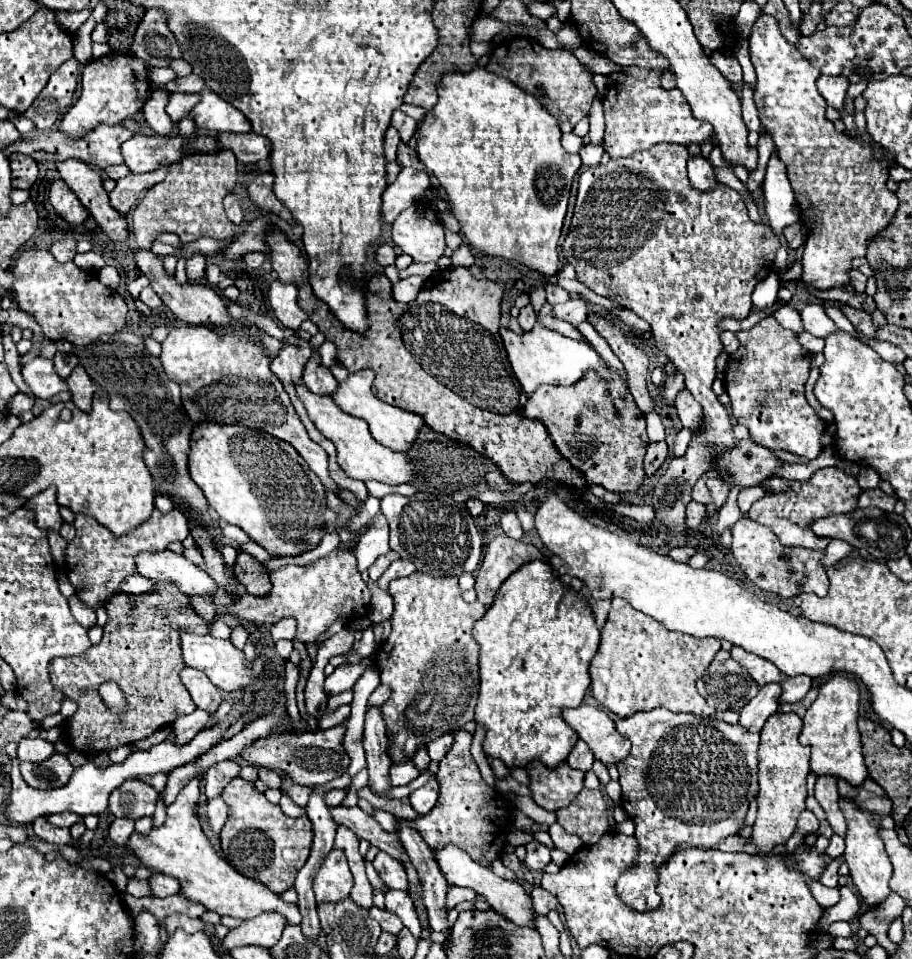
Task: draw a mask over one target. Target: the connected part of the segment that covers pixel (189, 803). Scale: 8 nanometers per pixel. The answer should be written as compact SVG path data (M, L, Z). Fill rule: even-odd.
M196 776L182 788L176 802L168 808L166 822L160 828L154 828L148 836L140 836L134 832L128 840L130 850L140 858L144 866L152 868L154 872L162 872L178 878L182 884L182 892L180 892L182 896L202 902L208 910L220 916L228 914L240 920L250 920L260 912L278 912L288 920L288 924L300 924L302 916L296 904L284 902L278 894L270 892L266 884L242 876L224 858L216 854L214 846L202 832L202 826L194 814L194 804L198 802L200 796L198 786L200 786L200 778Z

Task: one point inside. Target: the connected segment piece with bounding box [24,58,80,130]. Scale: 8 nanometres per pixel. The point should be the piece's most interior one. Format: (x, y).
(49, 107)

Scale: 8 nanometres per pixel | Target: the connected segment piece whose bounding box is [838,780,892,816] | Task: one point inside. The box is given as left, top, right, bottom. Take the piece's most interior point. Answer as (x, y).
(870, 796)

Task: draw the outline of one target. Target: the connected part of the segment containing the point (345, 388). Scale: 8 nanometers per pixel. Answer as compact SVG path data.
M362 370L362 372L350 374L350 378L338 386L338 390L332 394L332 398L346 414L366 420L368 426L370 426L372 436L380 444L392 448L394 452L408 452L412 448L414 440L418 438L418 432L420 432L422 424L424 424L422 416L406 412L406 410L400 410L396 406L388 406L386 402L382 402L378 396L372 394L372 390L370 390L372 382L374 382L374 372L370 372L370 370Z

